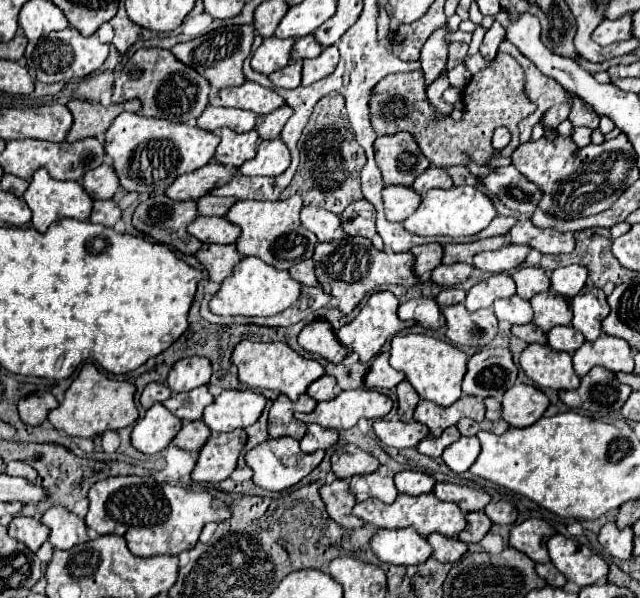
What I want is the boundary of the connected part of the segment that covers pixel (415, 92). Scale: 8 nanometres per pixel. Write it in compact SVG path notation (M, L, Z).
M497 53L491 67L473 75L467 87L463 89L463 117L459 121L453 121L451 115L437 117L437 109L427 99L425 75L421 69L411 73L391 73L385 79L381 79L373 87L369 109L371 109L371 125L377 135L393 135L399 131L409 131L417 137L421 153L431 161L431 165L467 167L469 161L475 161L477 165L487 165L489 159L493 159L497 151L491 145L491 137L493 131L501 125L511 131L511 141L499 153L503 157L511 157L520 144L517 123L535 113L537 105L529 99L525 91L525 73L521 65L507 53Z

